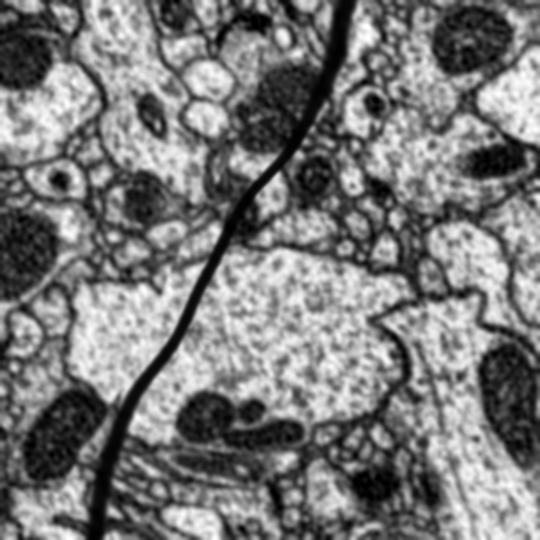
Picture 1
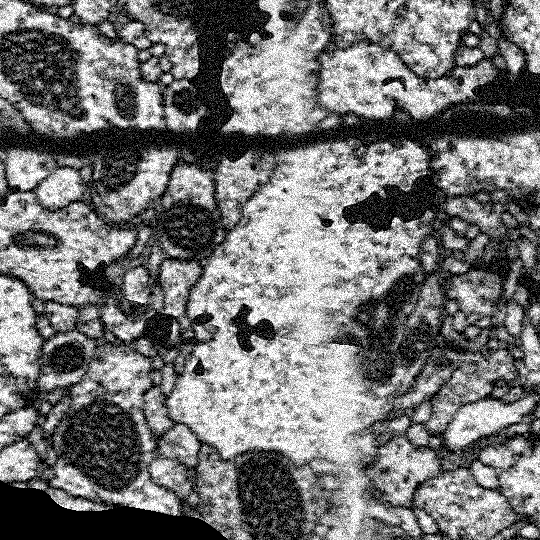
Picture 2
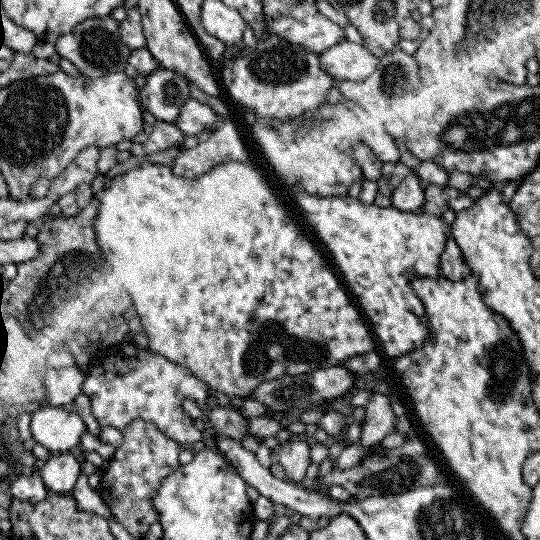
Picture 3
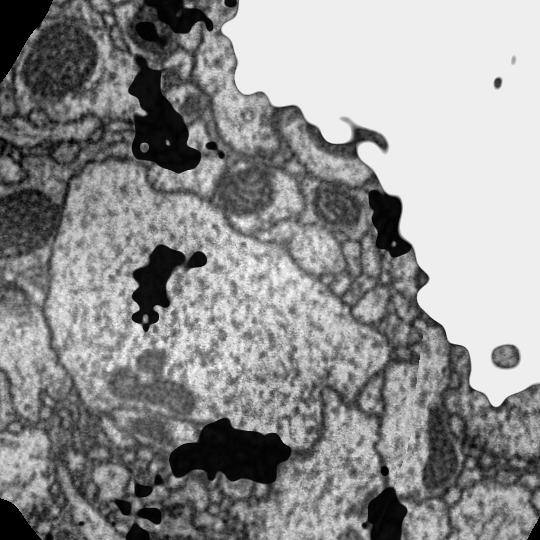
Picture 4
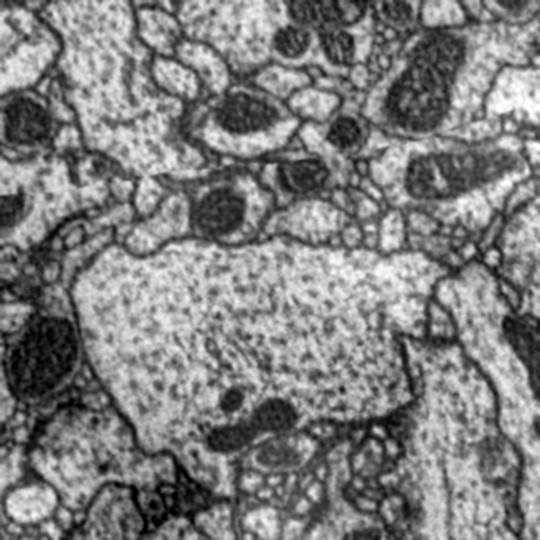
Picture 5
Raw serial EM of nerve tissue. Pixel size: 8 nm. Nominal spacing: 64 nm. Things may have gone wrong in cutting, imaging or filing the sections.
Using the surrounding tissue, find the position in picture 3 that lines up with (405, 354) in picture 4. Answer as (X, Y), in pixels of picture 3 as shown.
(465, 215)

